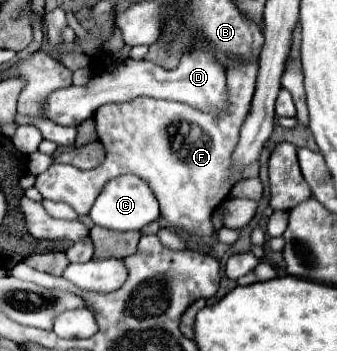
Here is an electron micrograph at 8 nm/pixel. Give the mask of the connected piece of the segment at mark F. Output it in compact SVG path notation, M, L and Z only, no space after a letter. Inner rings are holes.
M251 59L239 63L239 67L233 65L227 71L227 103L225 111L217 117L193 109L191 105L148 96L137 97L129 103L107 103L99 107L95 123L99 141L107 151L103 165L91 171L81 171L71 165L53 164L45 173L37 175L35 187L45 199L65 201L79 215L87 215L101 193L101 187L109 179L133 173L153 189L161 205L161 215L173 227L183 227L197 235L211 235L213 227L209 217L233 187L231 155L249 115L257 69L257 59Z

